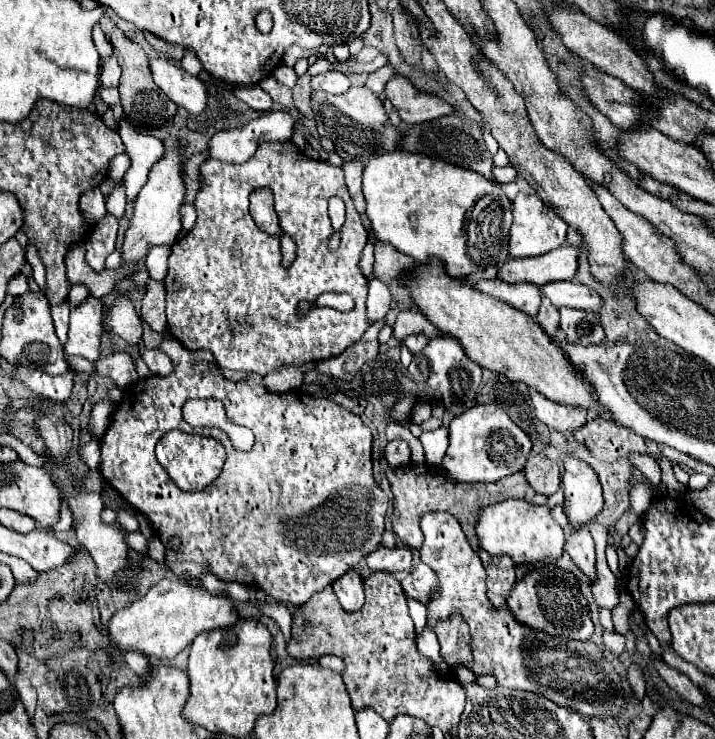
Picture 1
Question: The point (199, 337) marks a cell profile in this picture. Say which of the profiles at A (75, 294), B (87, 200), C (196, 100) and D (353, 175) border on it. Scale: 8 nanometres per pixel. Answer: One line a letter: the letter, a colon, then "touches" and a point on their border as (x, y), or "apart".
A: apart
B: apart
C: apart
D: touches (352, 200)

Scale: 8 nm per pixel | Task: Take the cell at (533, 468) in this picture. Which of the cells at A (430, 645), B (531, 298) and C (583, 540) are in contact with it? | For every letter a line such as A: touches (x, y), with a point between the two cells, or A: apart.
A: apart
B: apart
C: apart

